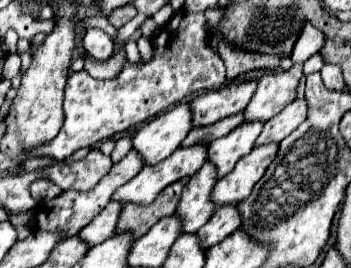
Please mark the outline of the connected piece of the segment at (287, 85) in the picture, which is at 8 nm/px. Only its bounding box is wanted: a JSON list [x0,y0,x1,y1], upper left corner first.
[245,63,303,121]

